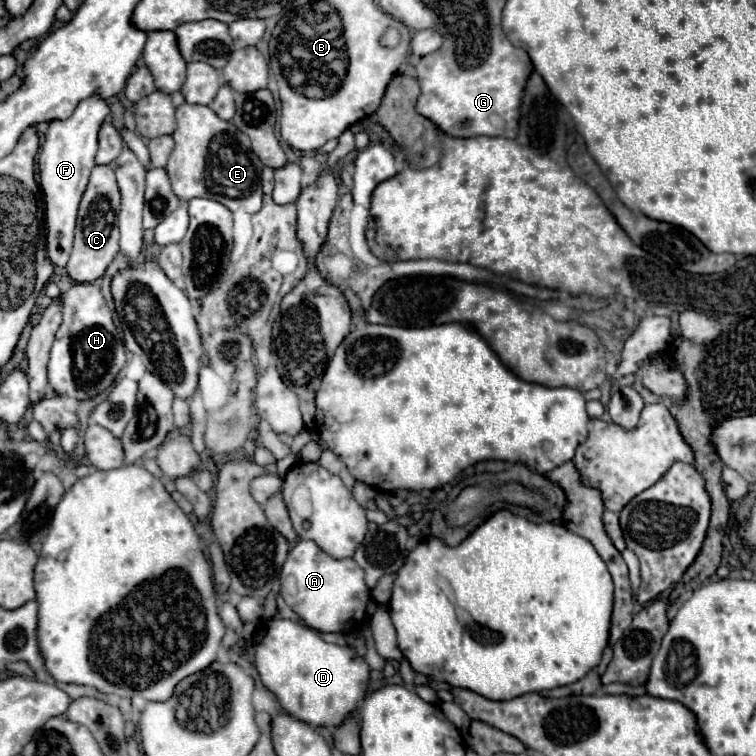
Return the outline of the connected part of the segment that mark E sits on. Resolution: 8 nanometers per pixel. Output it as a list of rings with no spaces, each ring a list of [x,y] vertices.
[[[183,104],[177,108],[175,150],[165,166],[171,188],[181,202],[191,198],[213,198],[229,210],[243,208],[249,214],[261,210],[261,160],[253,154],[251,142],[235,124],[223,122],[211,108]]]

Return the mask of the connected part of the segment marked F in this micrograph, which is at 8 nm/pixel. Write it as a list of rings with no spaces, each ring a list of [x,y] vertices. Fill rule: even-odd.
[[[91,96],[83,100],[67,120],[51,122],[45,134],[45,142],[39,154],[39,184],[45,196],[47,258],[53,262],[53,266],[65,266],[69,260],[81,194],[85,192],[89,174],[95,166],[93,158],[97,152],[97,132],[107,114],[107,102],[99,96]]]

